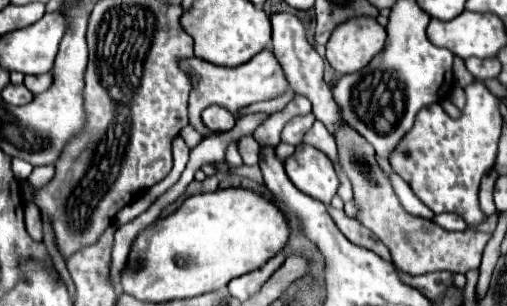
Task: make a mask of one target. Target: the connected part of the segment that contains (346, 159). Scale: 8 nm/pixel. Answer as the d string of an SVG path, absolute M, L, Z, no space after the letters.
M348 125L336 133L336 145L338 145L338 155L340 163L346 171L346 175L352 181L354 187L354 199L358 203L360 215L358 221L368 227L388 249L392 255L394 265L408 275L424 275L430 271L454 271L454 273L466 273L470 269L480 267L482 251L490 239L488 233L476 231L476 229L466 229L462 233L452 233L442 227L438 227L430 219L414 217L404 211L400 205L388 177L382 173L374 159L374 147L362 139L354 129Z

